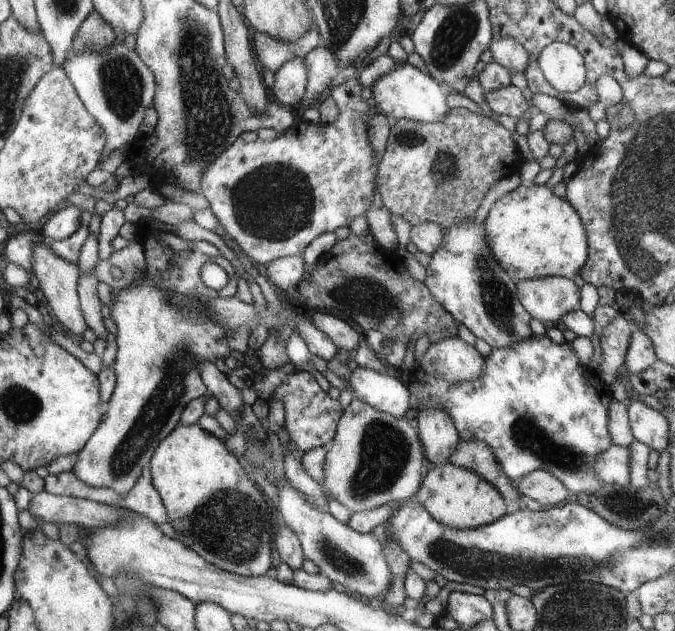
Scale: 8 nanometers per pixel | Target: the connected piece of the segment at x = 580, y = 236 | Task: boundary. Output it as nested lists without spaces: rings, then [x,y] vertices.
[[[521,184],[502,195],[484,223],[492,256],[515,281],[549,276],[574,279],[588,262],[588,230],[581,215],[545,185]]]

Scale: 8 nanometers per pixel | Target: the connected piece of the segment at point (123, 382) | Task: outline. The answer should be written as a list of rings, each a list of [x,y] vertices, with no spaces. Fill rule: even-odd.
[[[140,274],[128,288],[116,291],[111,308],[111,320],[118,324],[118,334],[115,334],[118,348],[112,366],[116,377],[115,392],[107,403],[105,420],[85,447],[77,452],[78,461],[72,470],[78,480],[92,488],[110,488],[123,497],[132,491],[143,471],[149,470],[150,459],[158,445],[179,426],[186,404],[210,394],[202,380],[200,364],[214,364],[218,358],[225,359],[231,352],[226,330],[216,324],[202,297],[186,295],[186,304],[178,306],[168,300],[168,296],[174,294],[163,289],[148,274]]]

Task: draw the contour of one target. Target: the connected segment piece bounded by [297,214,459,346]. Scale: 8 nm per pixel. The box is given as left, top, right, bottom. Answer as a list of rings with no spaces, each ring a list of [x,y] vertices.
[[[392,214],[392,224],[395,225],[398,238],[396,251],[378,244],[378,238],[374,236],[374,232],[366,235],[350,233],[348,238],[336,240],[336,244],[318,259],[310,272],[304,272],[302,280],[297,285],[298,300],[305,310],[310,308],[315,311],[325,310],[345,320],[354,320],[365,331],[380,330],[392,342],[406,335],[409,339],[408,346],[414,335],[420,338],[423,334],[427,334],[430,344],[436,344],[438,340],[445,338],[458,338],[458,322],[449,312],[446,312],[445,307],[430,292],[429,285],[425,284],[426,268],[416,260],[414,254],[406,249],[412,226],[394,214]]]

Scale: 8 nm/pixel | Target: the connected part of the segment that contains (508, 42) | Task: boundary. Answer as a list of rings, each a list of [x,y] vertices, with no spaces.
[[[500,37],[500,40],[492,40],[490,52],[492,52],[492,60],[510,70],[511,73],[526,74],[528,64],[532,64],[530,54],[512,38]]]

